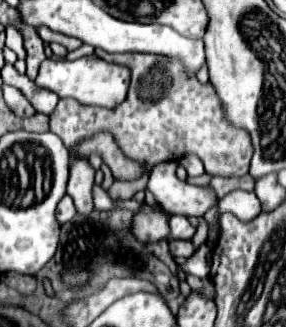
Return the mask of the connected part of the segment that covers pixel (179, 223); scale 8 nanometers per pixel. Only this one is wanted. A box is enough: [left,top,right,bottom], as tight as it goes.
[169,216,195,240]

